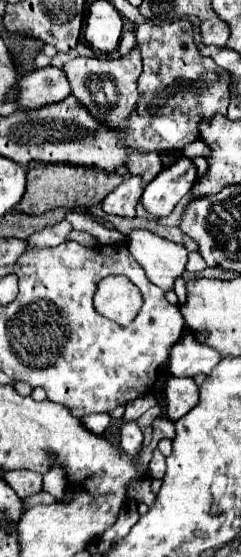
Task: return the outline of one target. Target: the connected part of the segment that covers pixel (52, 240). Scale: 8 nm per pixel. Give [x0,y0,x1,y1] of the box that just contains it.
[27,220,71,248]

